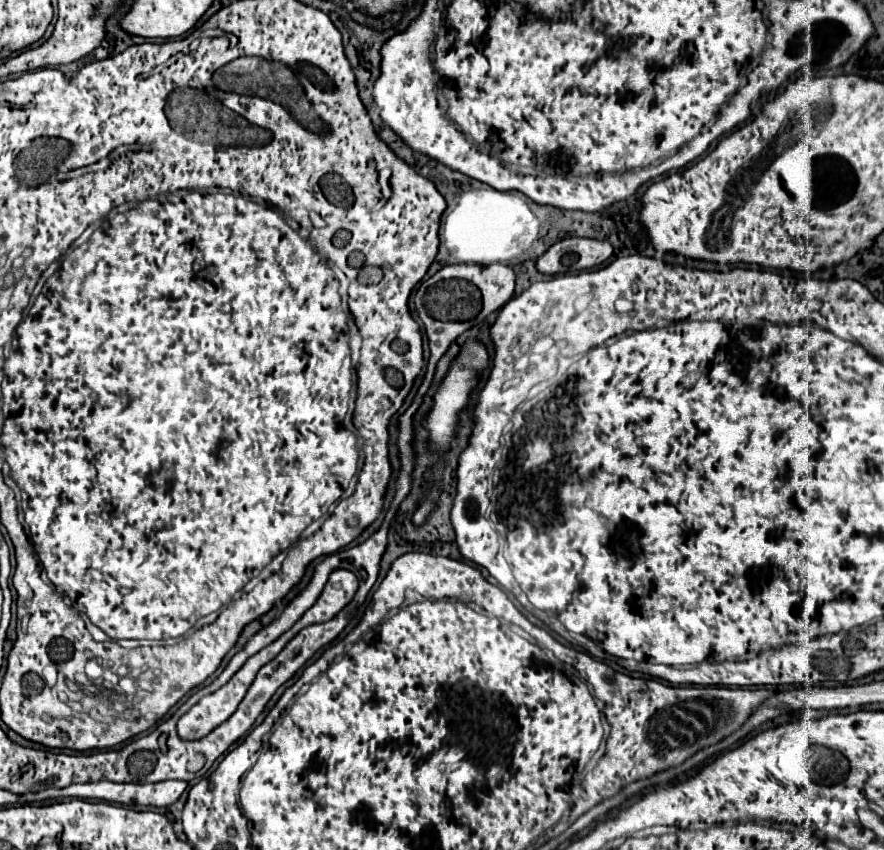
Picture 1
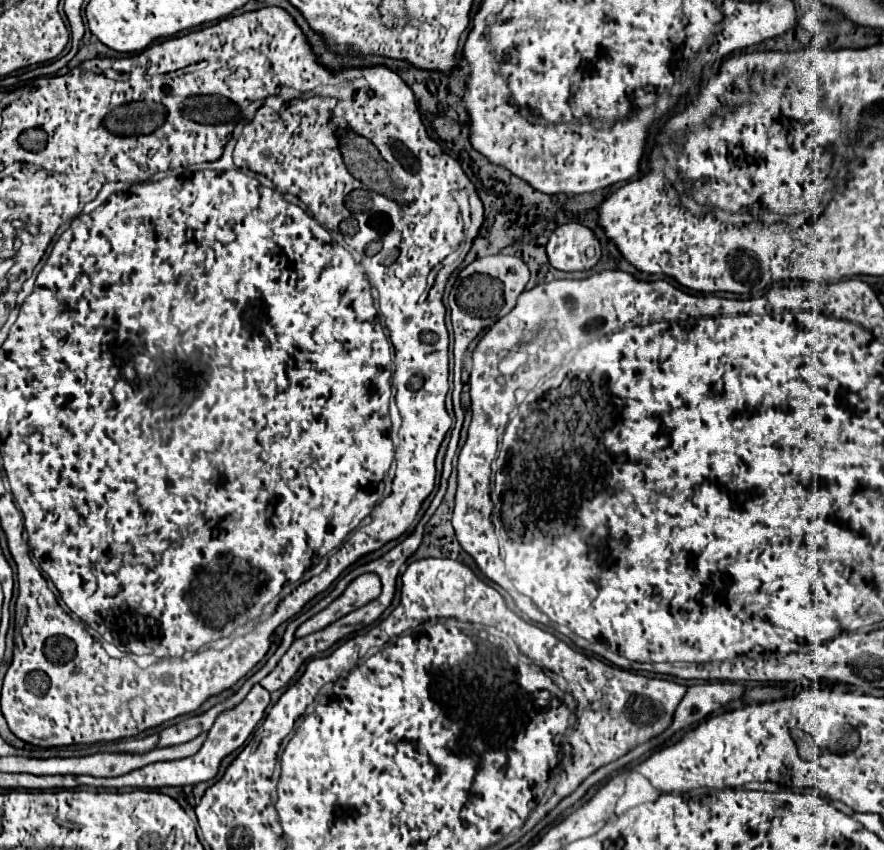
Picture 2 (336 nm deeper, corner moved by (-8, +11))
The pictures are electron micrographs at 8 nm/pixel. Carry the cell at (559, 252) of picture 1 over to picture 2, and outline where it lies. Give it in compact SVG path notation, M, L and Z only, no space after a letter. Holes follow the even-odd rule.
M580 222L558 226L552 232L546 250L550 264L564 272L588 270L600 260L600 242L596 234ZM592 246L594 246L594 256L588 256L588 248Z

